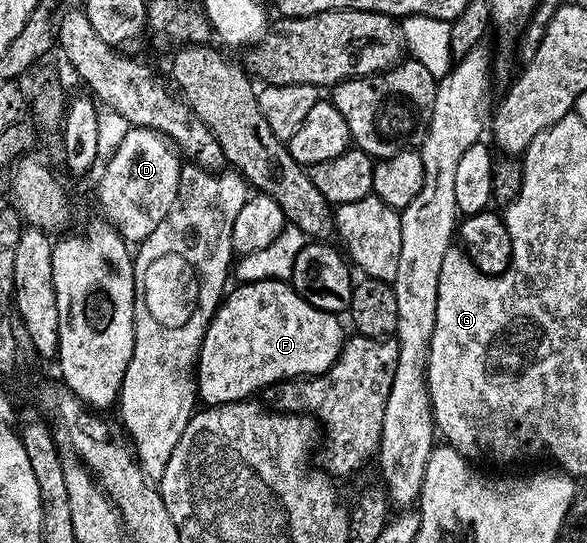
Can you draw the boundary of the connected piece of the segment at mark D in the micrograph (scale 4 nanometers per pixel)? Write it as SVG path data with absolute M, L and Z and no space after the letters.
M130 126L111 155L104 159L105 171L97 182L100 217L116 228L126 243L139 244L171 212L177 202L183 158L173 142L151 127Z

